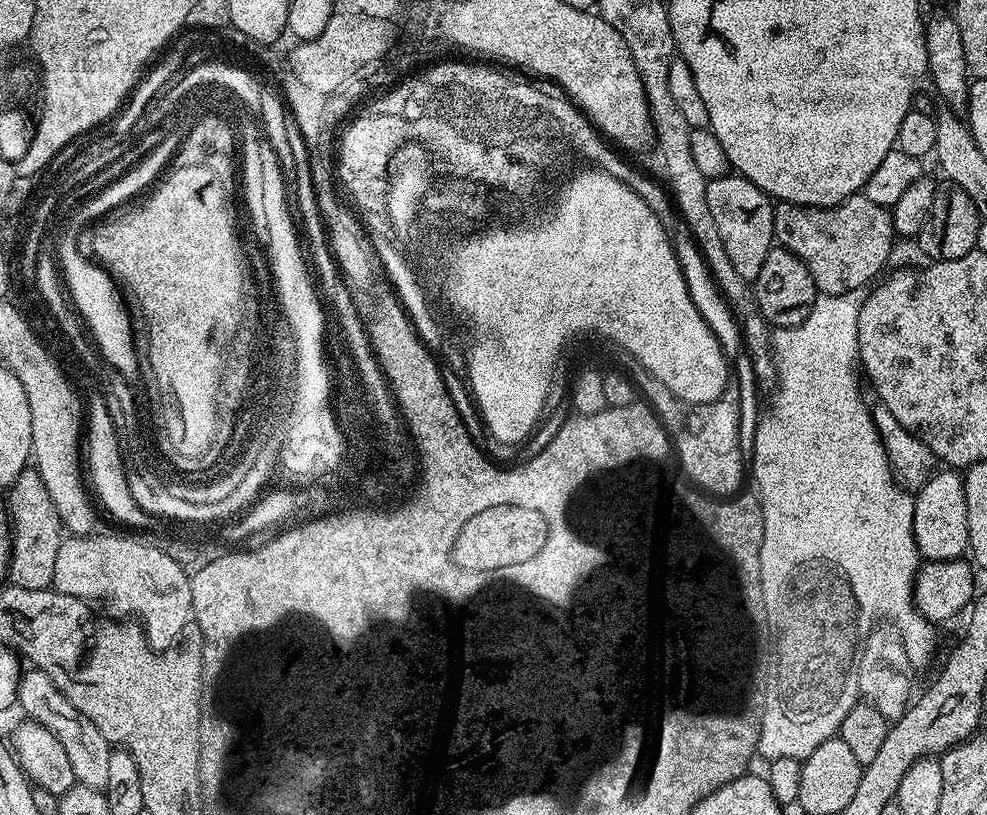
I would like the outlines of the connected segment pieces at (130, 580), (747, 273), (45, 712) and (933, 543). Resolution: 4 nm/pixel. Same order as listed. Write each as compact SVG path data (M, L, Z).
M69 535L61 539L54 566L52 588L62 594L77 596L85 602L113 600L114 603L129 608L134 615L141 616L136 618L142 621L144 637L155 652L164 652L171 648L184 635L184 628L192 620L192 582L185 565L179 564L174 557L156 548L151 542L143 544L132 536L96 535Z
M739 174L719 176L708 181L706 203L710 205L710 214L714 214L714 223L718 226L726 254L730 254L730 263L738 269L738 274L749 282L758 278L766 254L774 247L774 201L754 182Z
M29 667L20 677L20 685L16 690L18 708L25 712L27 719L36 724L41 724L54 734L54 738L66 750L66 755L70 758L70 766L76 775L79 783L85 784L88 788L106 789L106 777L108 776L108 763L113 749L108 740L102 738L98 726L90 722L75 706L68 701L66 694L50 682L50 678L42 670Z
M956 470L944 471L933 471L914 496L914 542L925 561L961 559L968 543L964 477Z

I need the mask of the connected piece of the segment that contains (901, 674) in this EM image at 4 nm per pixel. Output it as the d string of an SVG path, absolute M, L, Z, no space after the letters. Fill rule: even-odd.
M877 626L867 633L865 642L862 644L862 651L858 656L858 663L855 665L854 684L867 703L878 710L885 720L895 722L904 716L910 701L913 699L912 693L912 672L914 666L908 661L906 646L902 642L900 633L891 626Z

